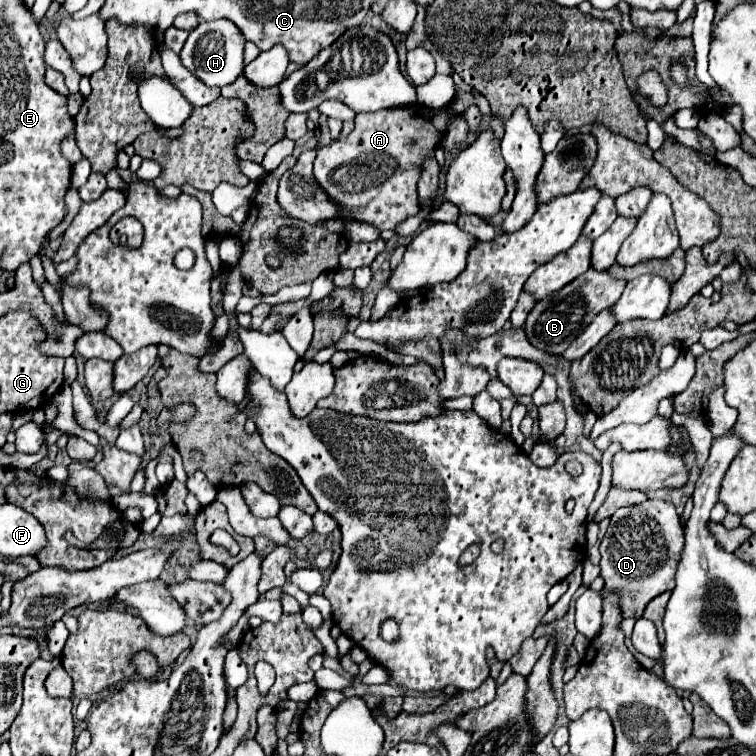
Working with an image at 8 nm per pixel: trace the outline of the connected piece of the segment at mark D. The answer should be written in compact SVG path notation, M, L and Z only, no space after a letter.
M646 500L642 504L616 510L614 516L610 518L608 532L604 534L600 544L600 556L602 556L600 576L604 578L604 588L600 594L602 596L610 592L618 594L618 608L622 610L622 618L636 618L636 620L642 618L642 612L652 598L674 588L674 574L680 562L682 548L684 548L684 528L680 526L680 518L674 504L664 500Z

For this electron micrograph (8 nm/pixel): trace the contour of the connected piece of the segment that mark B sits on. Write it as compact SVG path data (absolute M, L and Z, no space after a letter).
M590 268L586 274L578 276L574 282L566 284L562 290L536 302L536 306L530 310L526 324L524 324L528 342L534 348L544 350L548 354L562 354L562 350L566 350L570 342L578 334L582 334L582 330L594 320L596 314L614 306L624 286L626 286L624 280L614 280L608 272L596 272L594 268Z

